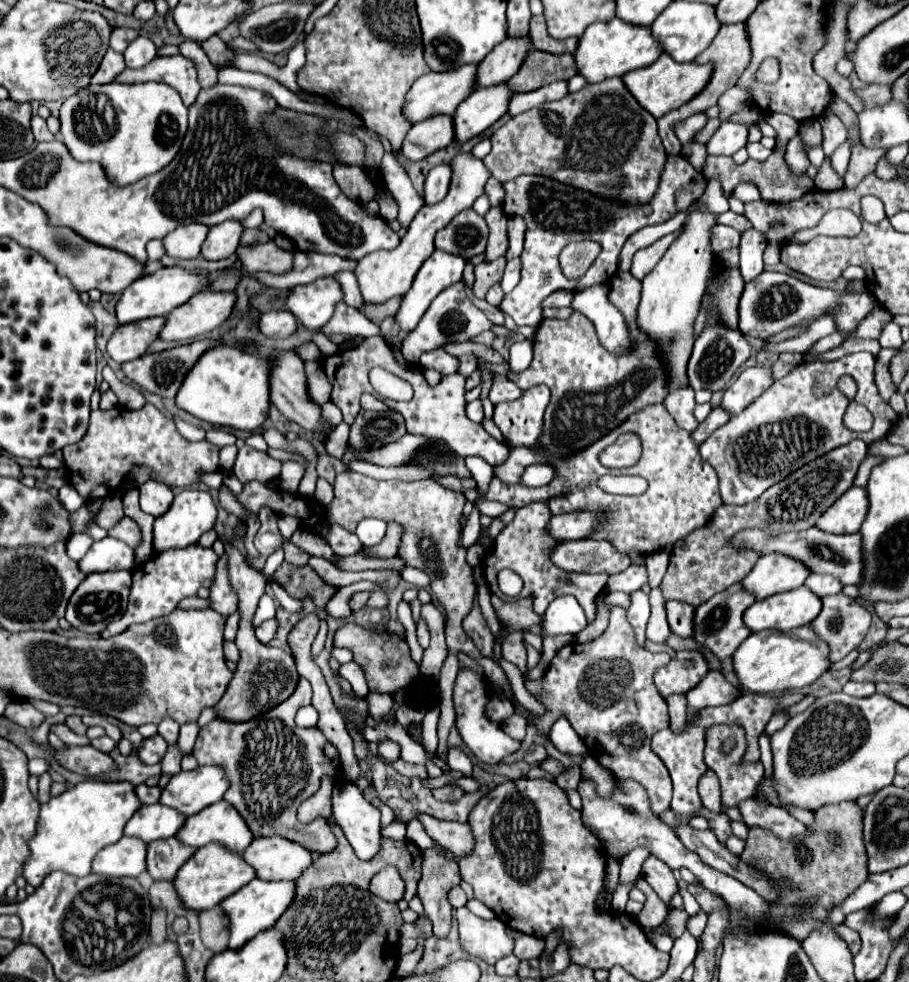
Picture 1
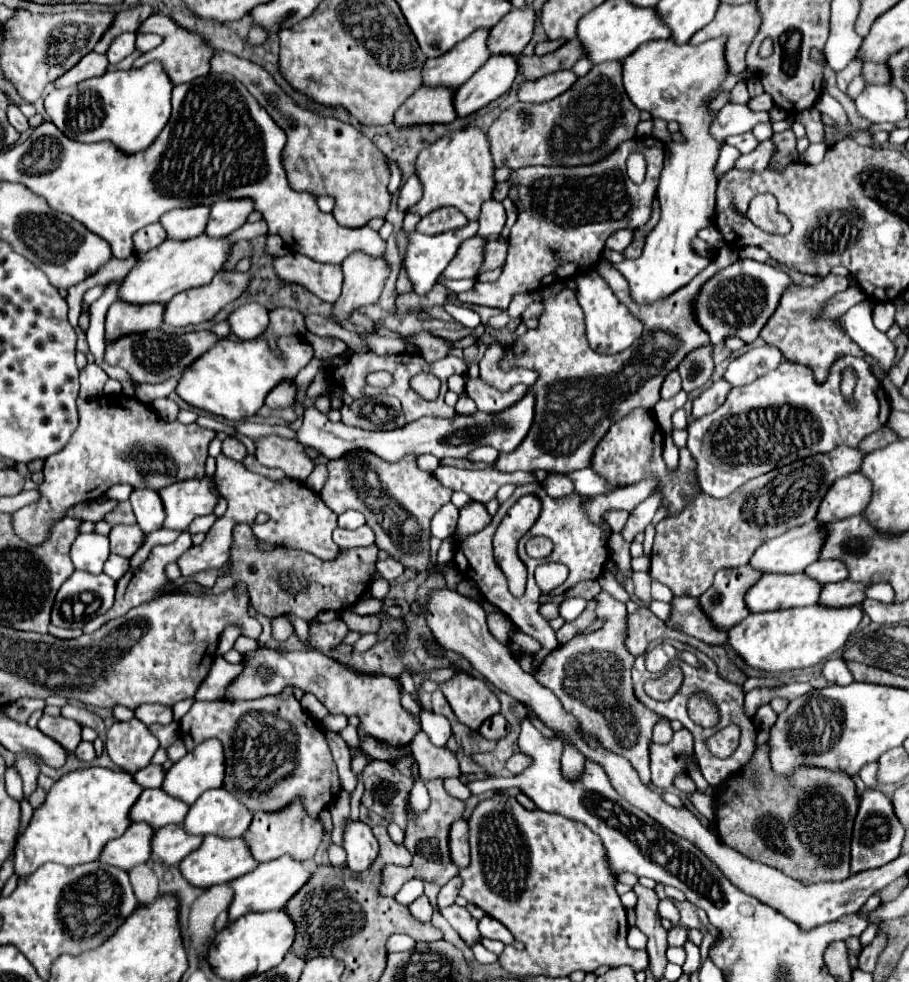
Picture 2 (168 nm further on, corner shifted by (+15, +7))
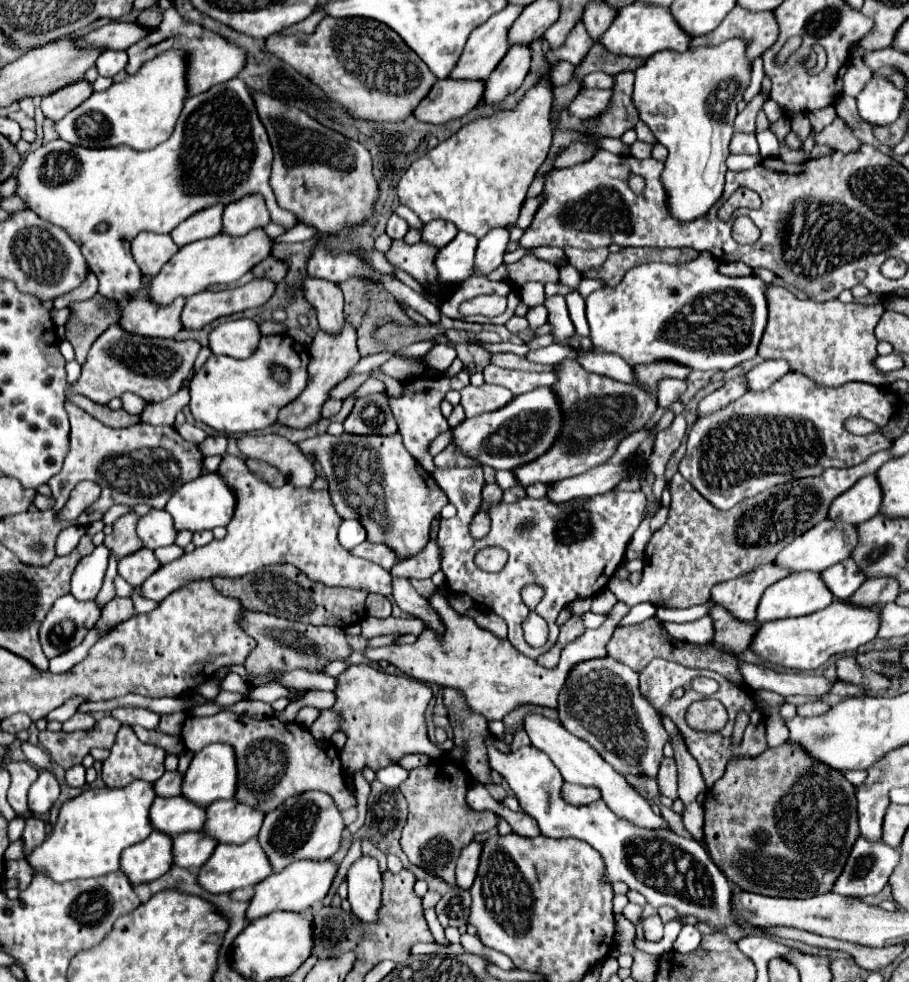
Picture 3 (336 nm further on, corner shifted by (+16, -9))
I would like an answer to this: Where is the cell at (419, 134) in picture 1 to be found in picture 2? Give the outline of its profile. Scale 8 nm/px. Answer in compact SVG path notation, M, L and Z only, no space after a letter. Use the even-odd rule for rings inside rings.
M421 86L401 104L395 124L449 124L457 118L453 98L455 90L445 86Z

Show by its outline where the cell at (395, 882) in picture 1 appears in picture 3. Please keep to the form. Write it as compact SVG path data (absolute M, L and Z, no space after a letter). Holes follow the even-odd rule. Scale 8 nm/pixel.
M450 758L430 760L428 766L410 770L406 782L400 784L400 792L408 800L408 820L402 832L402 850L412 864L426 870L432 876L442 878L450 886L456 886L454 868L460 850L474 840L478 832L486 832L496 826L494 812L476 812L468 808L464 796L468 790L468 772L464 764Z

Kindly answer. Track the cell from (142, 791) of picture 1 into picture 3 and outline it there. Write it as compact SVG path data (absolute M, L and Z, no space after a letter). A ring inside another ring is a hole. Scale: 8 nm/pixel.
M164 772L164 776L156 780L152 786L158 796L180 796L180 782L182 776L178 772Z

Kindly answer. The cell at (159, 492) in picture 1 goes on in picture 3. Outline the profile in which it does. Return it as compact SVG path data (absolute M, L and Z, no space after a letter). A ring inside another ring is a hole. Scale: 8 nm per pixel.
M154 508L138 520L136 532L142 544L150 550L170 546L174 544L174 538L176 538L172 516L166 510L154 510Z

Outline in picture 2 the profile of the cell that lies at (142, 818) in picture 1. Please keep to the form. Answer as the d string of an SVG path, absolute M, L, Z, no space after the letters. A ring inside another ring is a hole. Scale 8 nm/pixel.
M161 788L157 790L143 790L137 804L133 806L133 820L135 822L149 822L153 828L161 828L167 824L177 824L185 820L189 812L189 804L169 796Z

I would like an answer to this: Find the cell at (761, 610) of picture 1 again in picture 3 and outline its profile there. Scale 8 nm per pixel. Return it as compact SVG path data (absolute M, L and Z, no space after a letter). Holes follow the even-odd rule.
M798 572L798 574L786 576L784 580L778 580L776 584L772 584L762 594L762 600L760 600L758 612L756 612L756 620L762 624L762 622L770 622L770 620L780 620L780 618L808 616L808 614L814 614L818 610L824 610L832 602L834 602L834 596L822 584L820 574L814 574L814 572Z

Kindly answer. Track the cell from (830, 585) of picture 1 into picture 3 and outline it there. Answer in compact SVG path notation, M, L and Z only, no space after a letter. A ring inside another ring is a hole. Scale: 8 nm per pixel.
M852 558L844 560L840 564L834 564L832 568L824 570L820 574L820 578L824 580L828 590L838 600L846 600L848 596L852 596L860 588L860 584L866 580L866 576L858 570L858 566L854 564Z

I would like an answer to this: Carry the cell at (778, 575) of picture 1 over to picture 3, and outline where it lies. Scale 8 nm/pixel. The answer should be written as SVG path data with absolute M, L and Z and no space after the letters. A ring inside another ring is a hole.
M822 520L808 532L804 532L800 538L796 538L792 544L788 544L774 560L774 564L780 564L780 568L788 568L790 572L824 572L826 568L846 560L850 552L856 546L856 528L842 522L830 522Z

